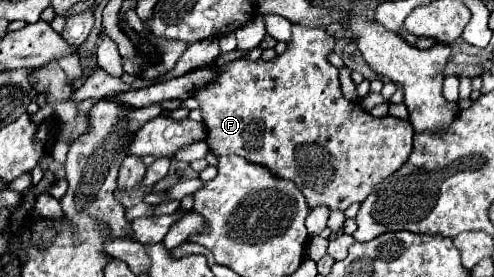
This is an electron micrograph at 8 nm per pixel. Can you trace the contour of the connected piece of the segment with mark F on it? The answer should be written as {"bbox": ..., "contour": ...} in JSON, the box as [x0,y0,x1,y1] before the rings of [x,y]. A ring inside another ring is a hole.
{"bbox":[196,24,414,210],"contour":[[[292,24],[292,42],[288,46],[288,50],[282,54],[282,56],[276,56],[274,60],[270,62],[264,62],[264,60],[256,60],[256,62],[250,62],[246,58],[240,58],[240,60],[232,60],[228,62],[226,66],[222,66],[218,78],[206,86],[206,88],[200,88],[196,90],[196,98],[200,100],[200,110],[204,114],[204,124],[208,128],[208,142],[212,146],[212,150],[220,156],[226,156],[226,154],[236,154],[236,156],[242,156],[246,158],[248,162],[254,162],[254,164],[260,164],[264,168],[268,168],[272,174],[276,174],[278,178],[284,178],[284,180],[292,180],[296,184],[296,188],[300,188],[300,192],[304,194],[306,202],[310,208],[316,208],[316,206],[328,206],[330,210],[346,210],[350,204],[356,204],[356,202],[364,202],[364,198],[374,190],[374,186],[378,182],[382,182],[386,176],[394,174],[410,156],[412,152],[412,136],[414,136],[414,128],[410,126],[408,120],[400,120],[400,118],[394,118],[394,116],[384,116],[384,118],[374,118],[370,112],[366,110],[356,110],[358,108],[358,102],[350,102],[344,98],[342,90],[340,90],[340,82],[338,82],[338,68],[334,68],[330,62],[328,62],[328,54],[334,50],[334,38],[326,34],[326,28],[306,28],[306,26],[300,26],[300,24]]]}

